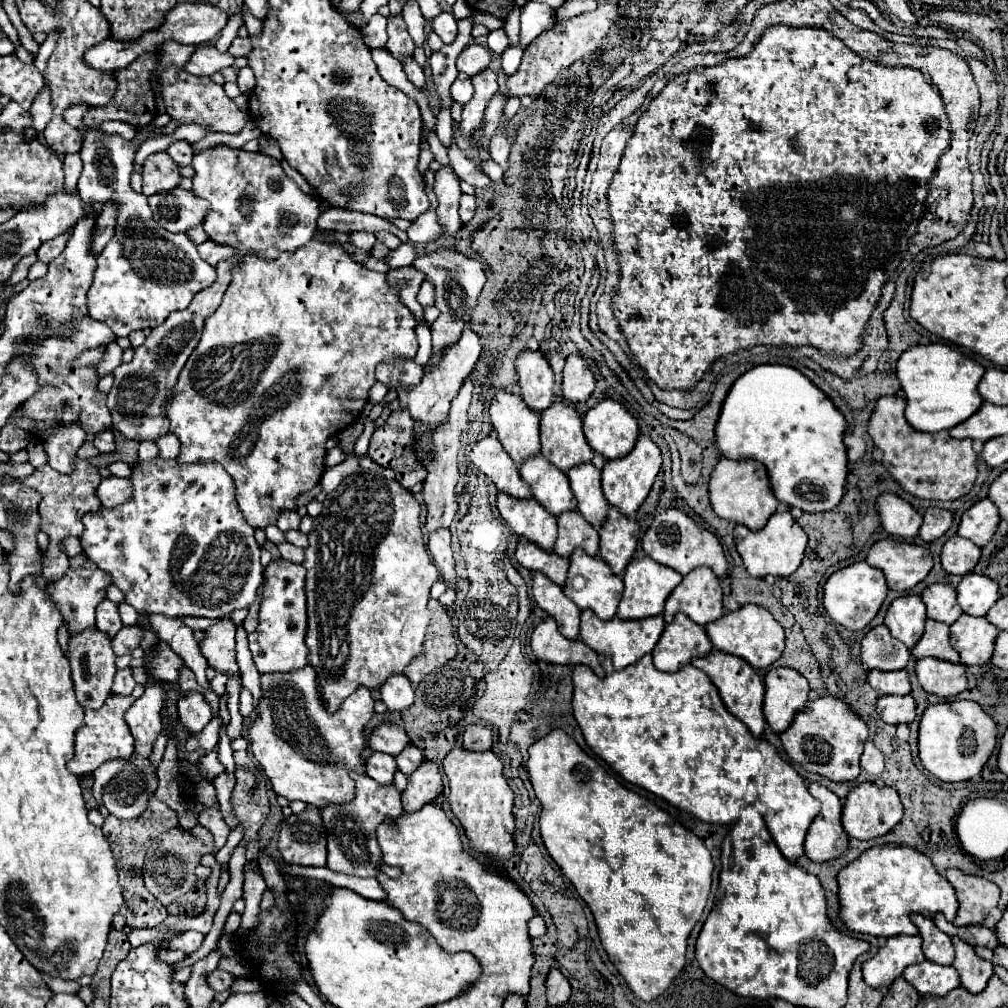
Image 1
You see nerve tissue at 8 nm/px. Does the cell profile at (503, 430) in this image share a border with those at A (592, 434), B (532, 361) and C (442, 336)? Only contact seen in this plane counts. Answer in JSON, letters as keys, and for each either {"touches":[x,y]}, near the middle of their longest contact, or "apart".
{"A":"apart","B":{"touches":[528,406]},"C":"apart"}

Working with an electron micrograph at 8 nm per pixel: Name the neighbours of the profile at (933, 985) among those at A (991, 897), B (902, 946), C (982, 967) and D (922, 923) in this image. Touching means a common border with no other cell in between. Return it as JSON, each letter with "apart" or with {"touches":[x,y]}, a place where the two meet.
{"A":"apart","B":{"touches":[911,964]},"C":{"touches":[957,974]},"D":{"touches":[937,963]}}

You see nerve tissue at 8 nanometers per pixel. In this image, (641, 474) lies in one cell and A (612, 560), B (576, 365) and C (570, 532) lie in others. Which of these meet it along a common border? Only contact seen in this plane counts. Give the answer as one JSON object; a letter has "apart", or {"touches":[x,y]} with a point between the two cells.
{"A":{"touches":[621,512]},"B":"apart","C":"apart"}

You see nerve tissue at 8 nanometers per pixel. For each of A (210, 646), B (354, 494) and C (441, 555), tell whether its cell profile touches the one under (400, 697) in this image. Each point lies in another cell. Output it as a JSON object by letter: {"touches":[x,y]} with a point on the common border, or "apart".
{"A":"apart","B":{"touches":[389,676]},"C":"apart"}

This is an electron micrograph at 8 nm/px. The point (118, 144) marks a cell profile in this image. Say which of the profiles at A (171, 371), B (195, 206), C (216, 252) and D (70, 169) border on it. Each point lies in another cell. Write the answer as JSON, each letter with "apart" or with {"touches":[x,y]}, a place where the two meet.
{"A":{"touches":[191,300]},"B":{"touches":[159,222]},"C":{"touches":[202,258]},"D":{"touches":[81,169]}}

